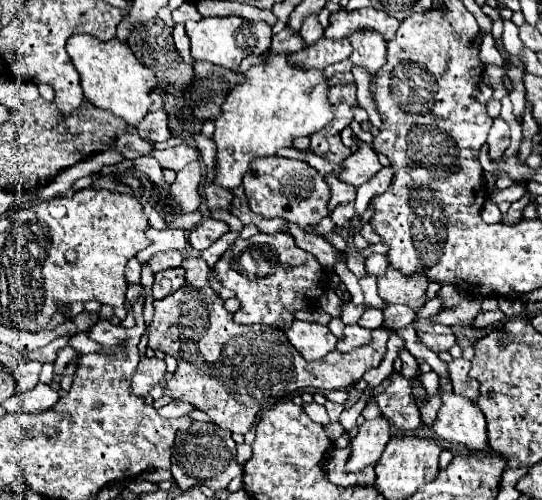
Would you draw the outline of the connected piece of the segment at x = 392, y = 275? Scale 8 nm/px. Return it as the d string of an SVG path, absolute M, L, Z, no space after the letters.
M393 267L387 269L385 275L377 277L379 297L387 303L403 303L411 309L419 309L425 303L425 289L429 281L423 275L399 275Z

